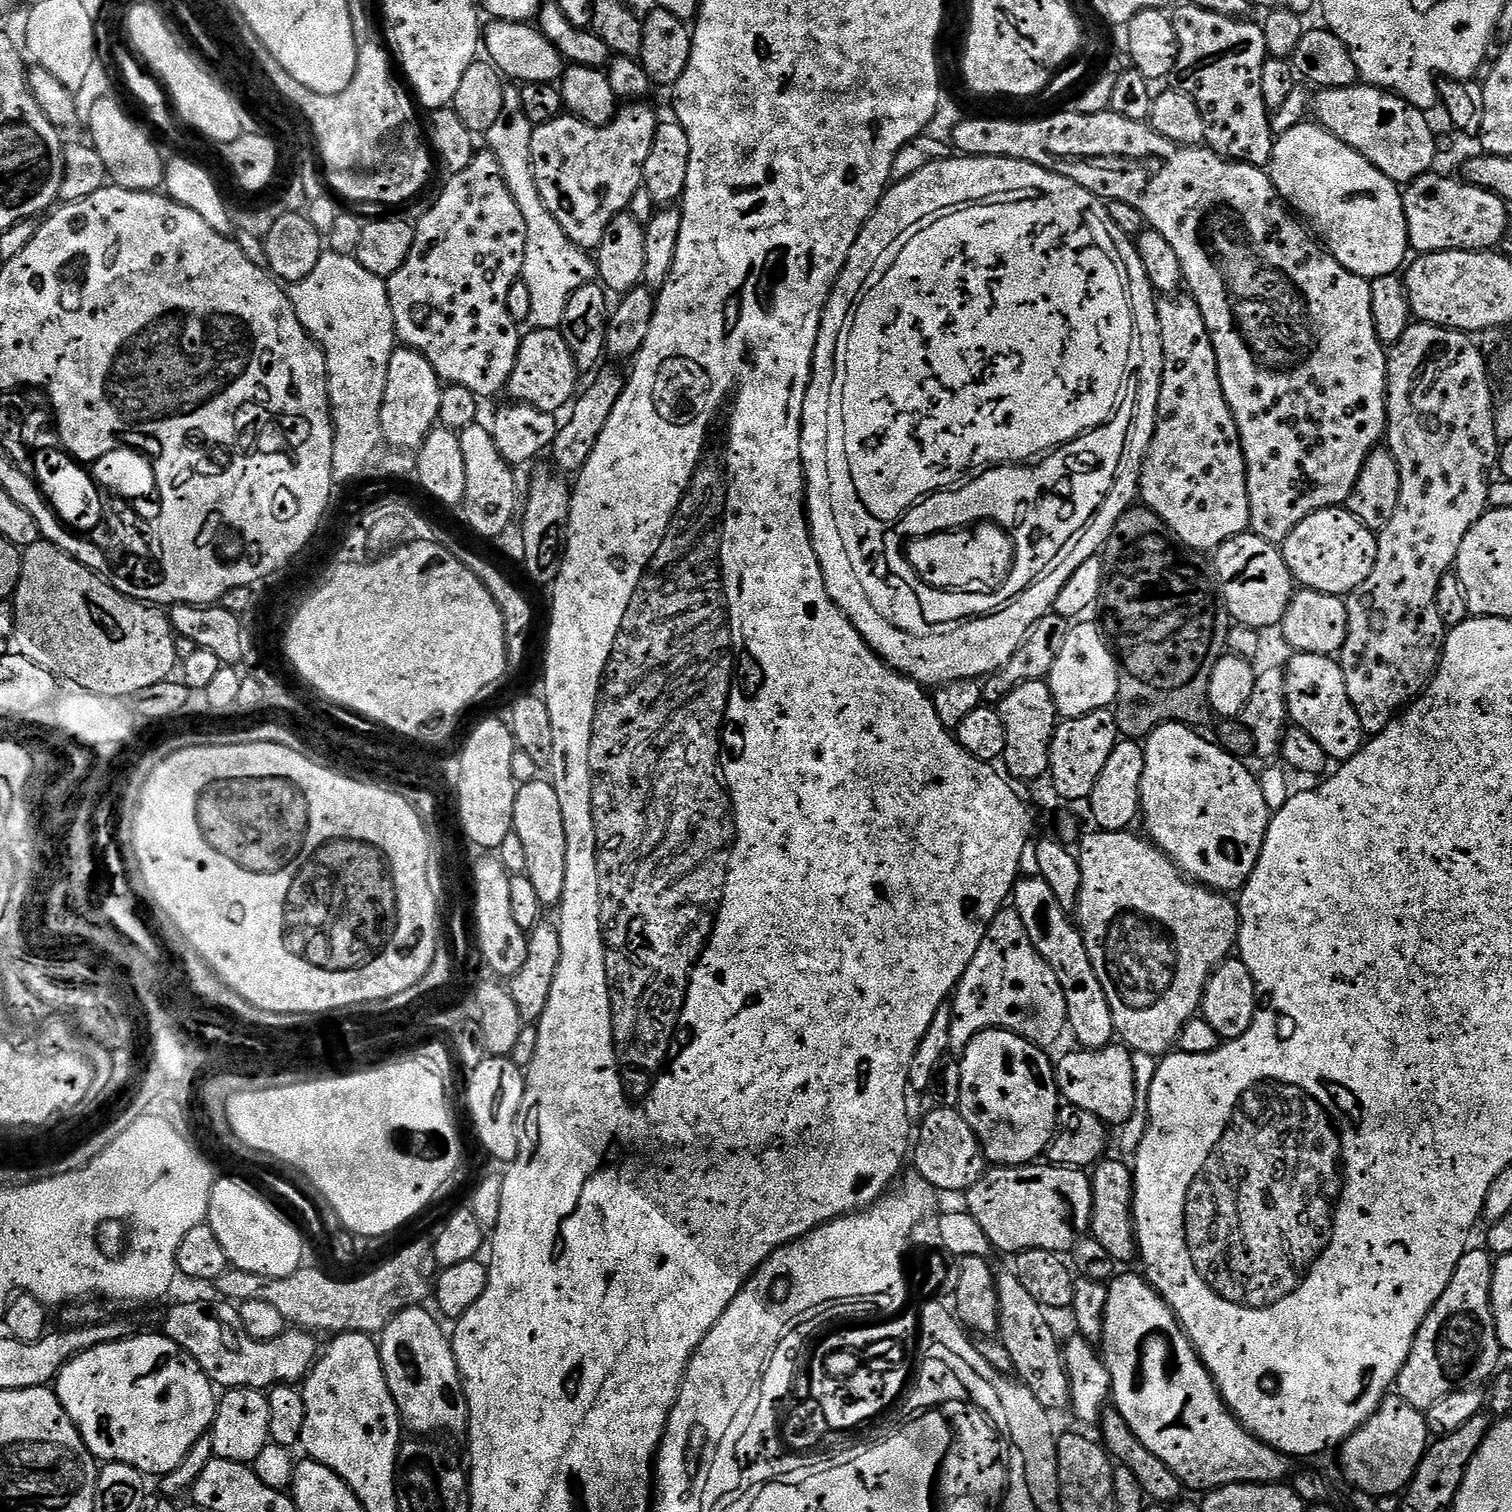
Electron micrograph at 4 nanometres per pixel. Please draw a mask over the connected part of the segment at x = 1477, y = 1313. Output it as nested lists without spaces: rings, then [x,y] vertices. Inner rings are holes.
[[[1472,1246],[1462,1254],[1454,1270],[1454,1278],[1450,1278],[1450,1286],[1446,1286],[1442,1298],[1438,1298],[1438,1302],[1422,1322],[1412,1343],[1410,1354],[1398,1374],[1394,1385],[1395,1391],[1410,1406],[1426,1410],[1434,1406],[1434,1402],[1446,1398],[1446,1394],[1454,1394],[1459,1388],[1487,1385],[1497,1375],[1496,1367],[1500,1364],[1502,1349],[1498,1342],[1498,1330],[1492,1309],[1494,1256],[1483,1247],[1480,1248]]]

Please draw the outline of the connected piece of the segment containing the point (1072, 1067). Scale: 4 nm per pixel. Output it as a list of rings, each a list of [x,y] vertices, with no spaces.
[[[1113,1042],[1105,1048],[1085,1048],[1068,1052],[1061,1060],[1055,1061],[1056,1085],[1061,1097],[1067,1103],[1078,1106],[1082,1110],[1090,1110],[1105,1125],[1124,1124],[1136,1112],[1136,1064],[1133,1053],[1123,1043]]]

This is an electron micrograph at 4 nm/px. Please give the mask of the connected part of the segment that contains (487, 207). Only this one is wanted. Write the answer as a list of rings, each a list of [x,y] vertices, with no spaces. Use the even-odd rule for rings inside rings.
[[[487,150],[477,151],[476,156],[470,162],[470,166],[466,166],[466,170],[461,172],[451,173],[447,177],[448,181],[444,184],[444,189],[440,192],[440,197],[433,202],[428,208],[428,213],[421,218],[420,221],[415,221],[414,224],[414,242],[410,246],[410,254],[406,258],[406,262],[400,267],[400,269],[393,274],[393,276],[387,277],[386,283],[388,285],[388,297],[390,298],[390,310],[392,311],[392,317],[394,318],[394,326],[396,327],[396,339],[405,348],[413,348],[416,352],[426,358],[426,362],[430,362],[430,366],[434,366],[434,370],[438,374],[438,378],[445,385],[453,384],[454,386],[462,386],[466,390],[470,390],[478,398],[485,398],[484,396],[496,396],[499,392],[503,393],[508,387],[508,379],[510,374],[514,374],[514,362],[516,361],[516,355],[520,349],[520,338],[522,335],[521,325],[514,318],[510,318],[510,310],[506,306],[506,298],[510,295],[510,286],[514,286],[516,280],[521,279],[524,271],[524,259],[526,258],[526,218],[522,218],[522,210],[518,210],[518,202],[514,202],[514,194],[510,194],[510,186],[506,186],[506,178],[502,176],[502,166],[498,164],[498,158],[494,156],[492,152]]]

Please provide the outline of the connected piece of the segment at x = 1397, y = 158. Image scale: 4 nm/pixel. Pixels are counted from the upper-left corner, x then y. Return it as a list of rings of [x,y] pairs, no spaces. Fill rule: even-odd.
[[[1358,82],[1352,88],[1317,91],[1314,116],[1321,128],[1358,150],[1358,154],[1362,154],[1375,168],[1382,170],[1386,178],[1398,185],[1407,186],[1419,176],[1429,175],[1433,171],[1432,163],[1438,160],[1435,150],[1438,136],[1436,132],[1432,133],[1424,117],[1427,115],[1382,88]]]

